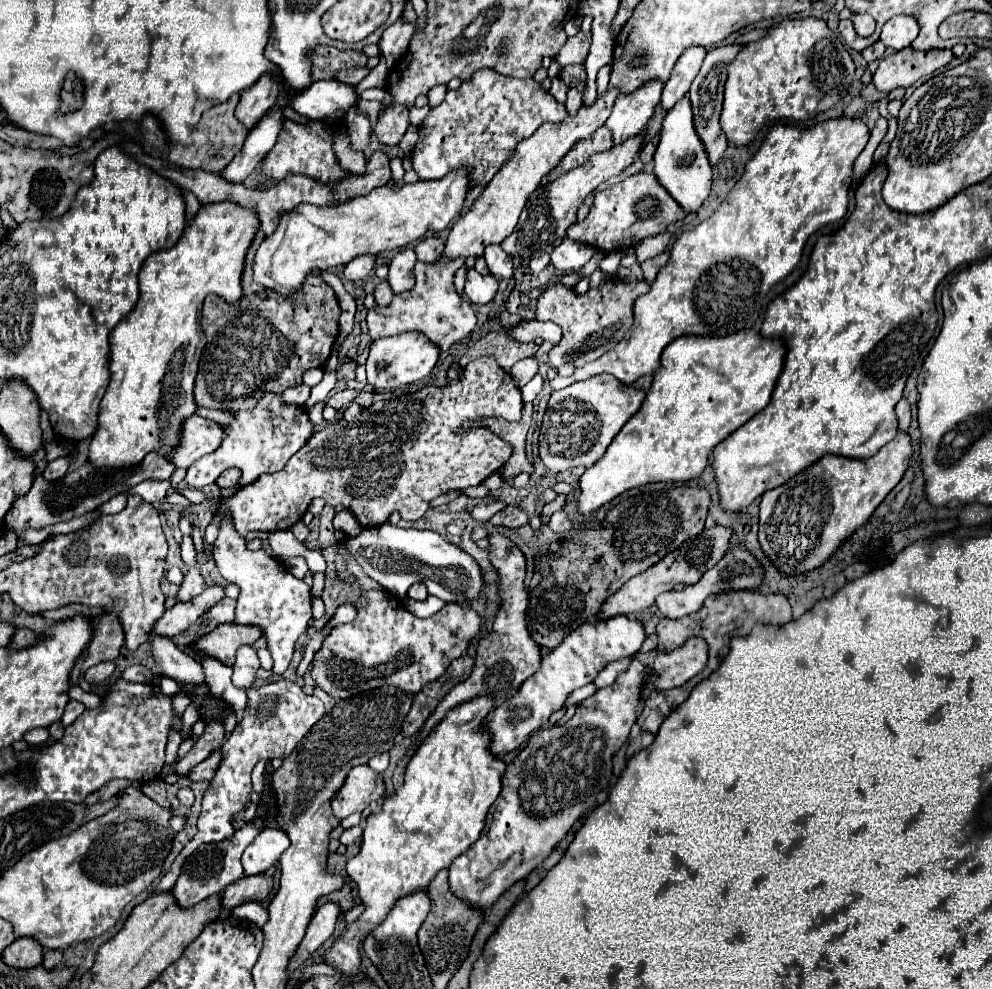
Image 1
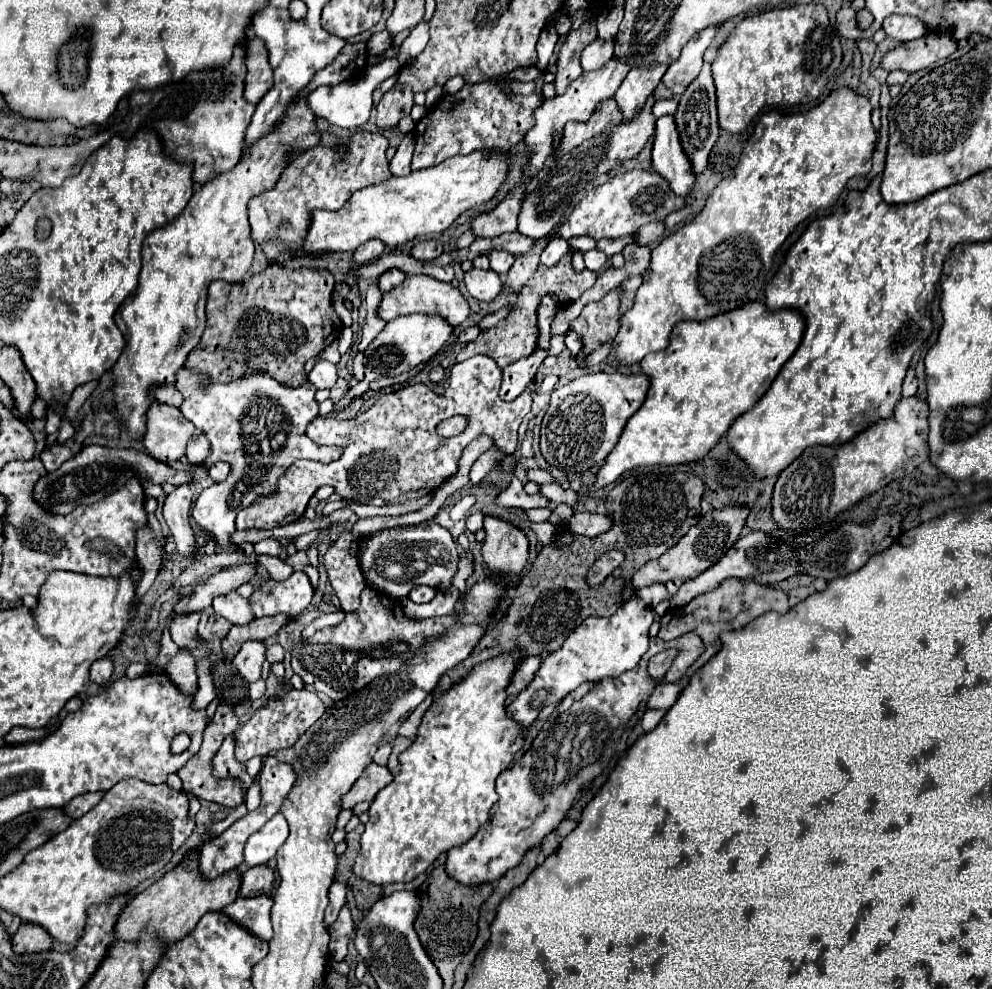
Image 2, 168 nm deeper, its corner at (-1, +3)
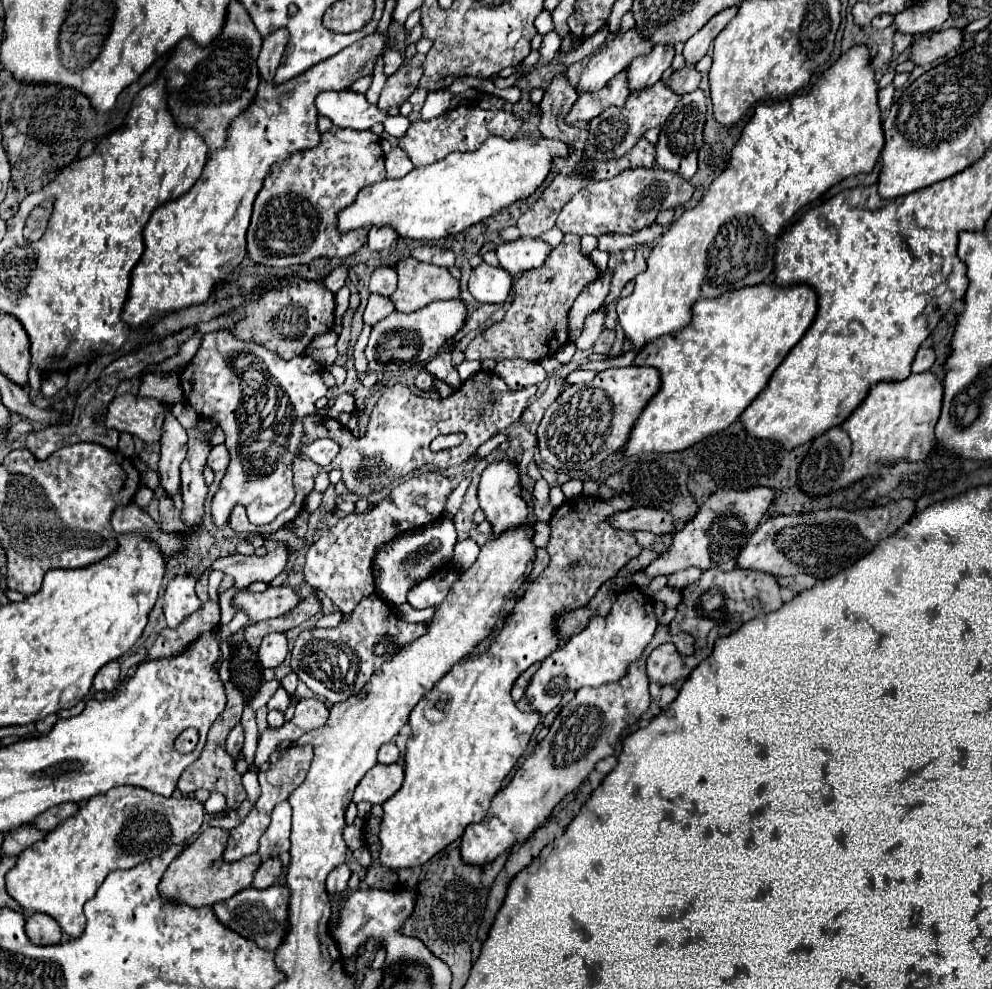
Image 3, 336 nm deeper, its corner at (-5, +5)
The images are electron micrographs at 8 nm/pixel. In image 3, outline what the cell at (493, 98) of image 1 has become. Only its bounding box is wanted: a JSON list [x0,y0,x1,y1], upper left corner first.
[398,105,524,167]

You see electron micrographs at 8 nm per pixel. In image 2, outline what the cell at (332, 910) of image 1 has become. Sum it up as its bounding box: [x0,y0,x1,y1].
[324,881,346,927]

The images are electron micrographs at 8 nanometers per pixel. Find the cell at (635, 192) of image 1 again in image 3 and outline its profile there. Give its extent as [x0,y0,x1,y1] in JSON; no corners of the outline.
[556,167,694,235]

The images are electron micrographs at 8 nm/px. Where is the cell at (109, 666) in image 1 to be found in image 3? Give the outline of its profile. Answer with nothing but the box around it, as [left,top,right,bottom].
[94,661,120,691]

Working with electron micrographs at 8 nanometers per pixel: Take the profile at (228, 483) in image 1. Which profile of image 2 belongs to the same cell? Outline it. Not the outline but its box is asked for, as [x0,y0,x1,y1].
[208,461,230,481]

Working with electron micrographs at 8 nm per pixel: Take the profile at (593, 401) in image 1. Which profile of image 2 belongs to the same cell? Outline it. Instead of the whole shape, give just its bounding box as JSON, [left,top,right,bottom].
[540,373,650,473]

